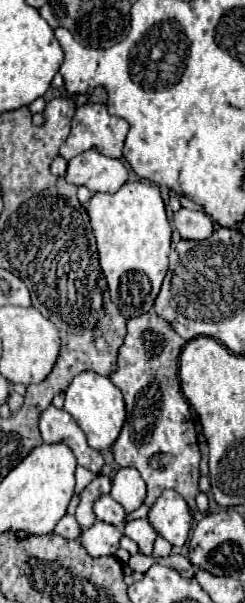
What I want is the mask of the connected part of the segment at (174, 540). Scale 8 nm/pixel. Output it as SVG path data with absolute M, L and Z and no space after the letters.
M166 489L150 507L148 519L156 533L160 533L172 545L184 545L190 533L192 513L180 493Z

